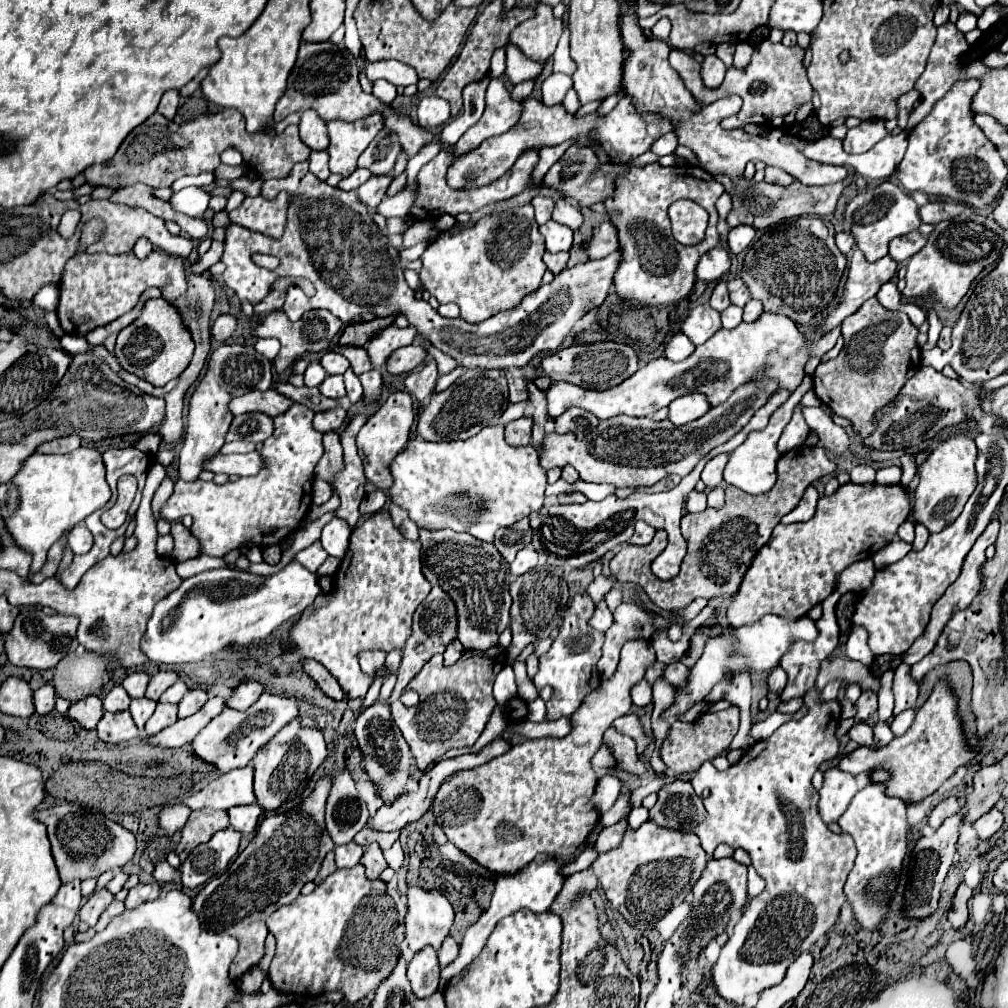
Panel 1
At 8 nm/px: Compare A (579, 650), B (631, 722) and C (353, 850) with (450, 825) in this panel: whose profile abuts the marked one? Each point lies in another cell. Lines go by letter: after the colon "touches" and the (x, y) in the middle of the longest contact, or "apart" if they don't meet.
A: touches (584, 698)
B: touches (619, 716)
C: apart

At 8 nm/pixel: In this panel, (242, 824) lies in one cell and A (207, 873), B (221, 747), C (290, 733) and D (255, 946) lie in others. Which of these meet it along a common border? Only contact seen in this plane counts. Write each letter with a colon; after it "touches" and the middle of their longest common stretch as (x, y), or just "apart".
A: touches (236, 830)
B: apart
C: touches (260, 805)
D: touches (258, 827)

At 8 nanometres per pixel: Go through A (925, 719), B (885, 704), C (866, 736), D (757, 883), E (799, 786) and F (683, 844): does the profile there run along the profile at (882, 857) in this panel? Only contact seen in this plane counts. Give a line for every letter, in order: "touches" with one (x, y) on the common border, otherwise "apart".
A: touches (895, 796)
B: apart
C: apart
D: apart
E: touches (854, 861)
F: apart

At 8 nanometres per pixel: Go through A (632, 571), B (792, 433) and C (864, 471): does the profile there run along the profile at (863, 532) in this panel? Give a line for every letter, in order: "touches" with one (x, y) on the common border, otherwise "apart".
A: touches (752, 559)
B: apart
C: touches (861, 484)

